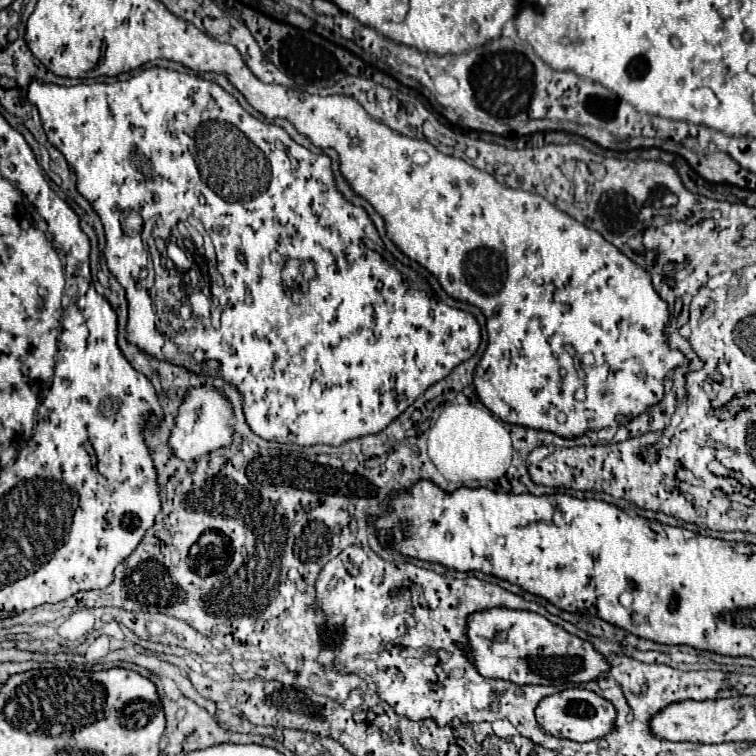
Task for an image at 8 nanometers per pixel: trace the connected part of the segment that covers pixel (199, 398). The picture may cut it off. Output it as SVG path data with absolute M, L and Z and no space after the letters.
M202 386L192 388L180 404L180 412L176 418L176 428L170 436L170 448L182 460L196 460L208 452L214 452L232 442L232 410L230 402L218 394L214 388Z

